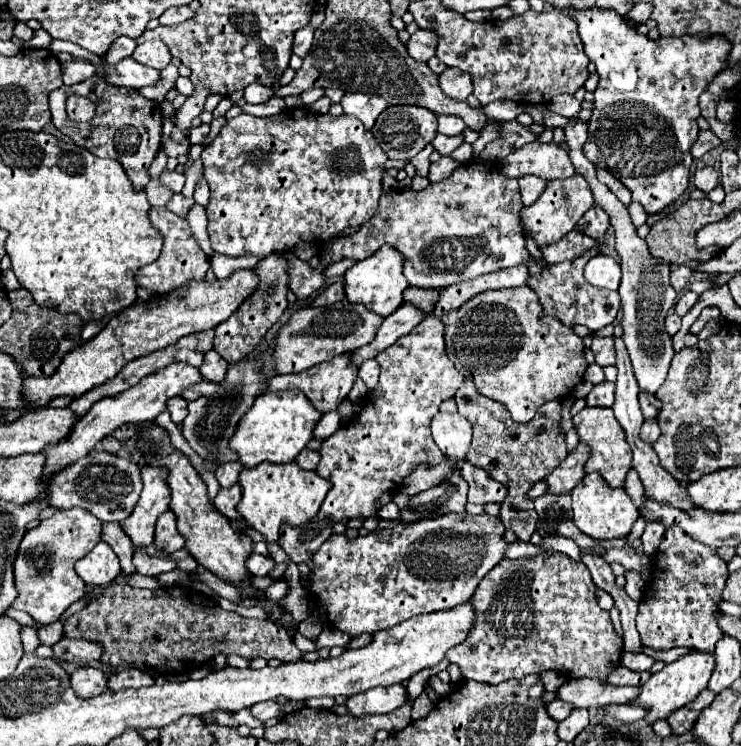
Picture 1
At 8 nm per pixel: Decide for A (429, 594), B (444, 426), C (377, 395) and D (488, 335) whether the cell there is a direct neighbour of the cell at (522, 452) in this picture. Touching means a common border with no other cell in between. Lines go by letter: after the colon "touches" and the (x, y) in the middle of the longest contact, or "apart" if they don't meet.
A: touches (501, 521)
B: touches (471, 432)
C: touches (458, 389)
D: touches (506, 407)

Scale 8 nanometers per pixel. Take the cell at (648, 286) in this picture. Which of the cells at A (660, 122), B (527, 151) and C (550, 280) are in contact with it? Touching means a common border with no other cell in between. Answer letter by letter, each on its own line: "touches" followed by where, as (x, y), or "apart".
A: touches (584, 150)
B: touches (571, 162)
C: touches (619, 299)

